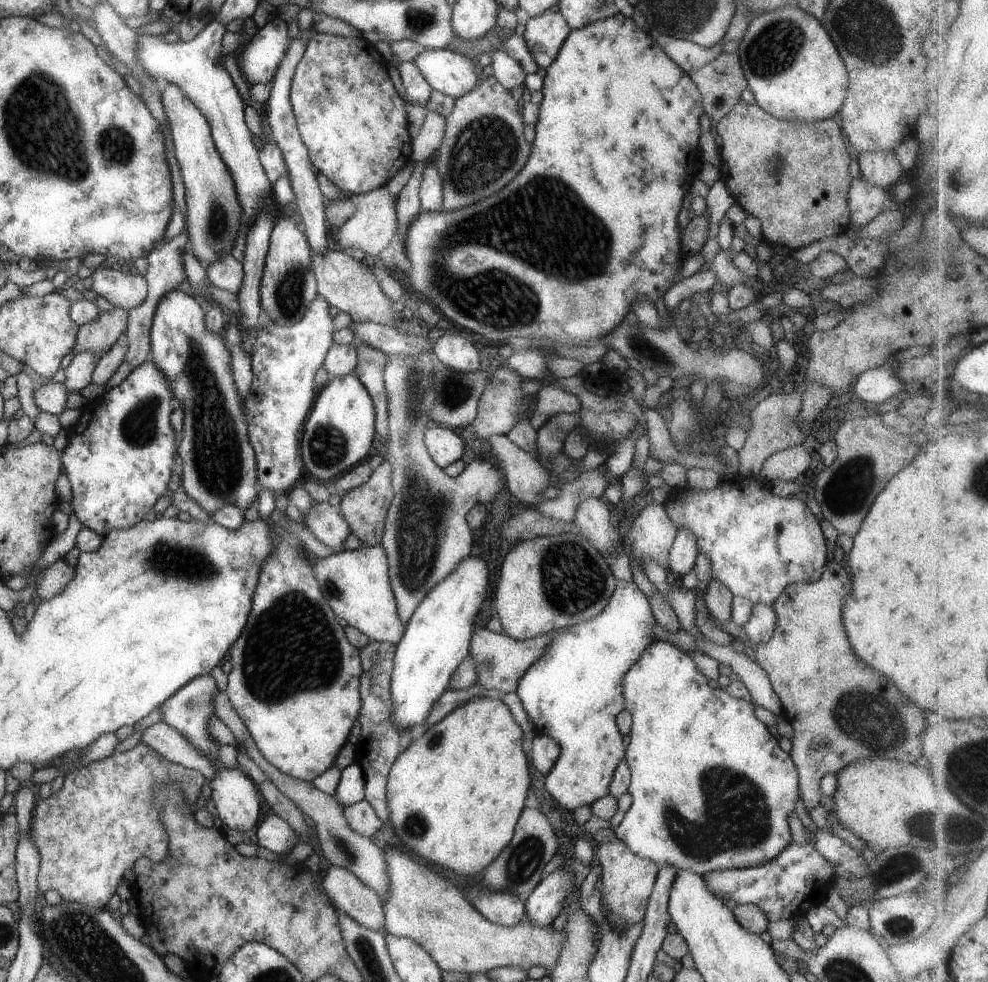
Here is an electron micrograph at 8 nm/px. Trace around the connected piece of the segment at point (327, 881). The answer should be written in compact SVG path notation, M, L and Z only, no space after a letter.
M331 865L321 884L336 909L386 936L385 910L379 896L352 871Z

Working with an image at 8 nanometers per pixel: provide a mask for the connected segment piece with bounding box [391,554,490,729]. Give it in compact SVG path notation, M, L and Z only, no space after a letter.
M468 555L463 558L455 569L444 577L418 603L409 621L405 624L402 638L395 645L393 658L393 673L391 674L391 721L402 728L411 729L417 724L424 724L434 701L449 683L454 670L469 654L471 638L473 636L474 620L480 614L480 608L486 600L486 593L490 586L490 570L482 558Z

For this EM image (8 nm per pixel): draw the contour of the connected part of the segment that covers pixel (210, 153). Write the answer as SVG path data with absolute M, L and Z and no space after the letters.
M162 85L161 102L176 149L176 159L180 164L186 187L186 226L189 237L188 250L204 266L211 265L222 255L231 252L242 222L242 209L237 200L237 192L231 172L227 169L220 153L215 147L210 125L178 86Z

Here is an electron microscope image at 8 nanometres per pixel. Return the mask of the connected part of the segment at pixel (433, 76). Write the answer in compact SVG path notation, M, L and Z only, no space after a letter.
M446 49L425 50L414 63L434 92L455 99L476 88L483 78L472 59Z

